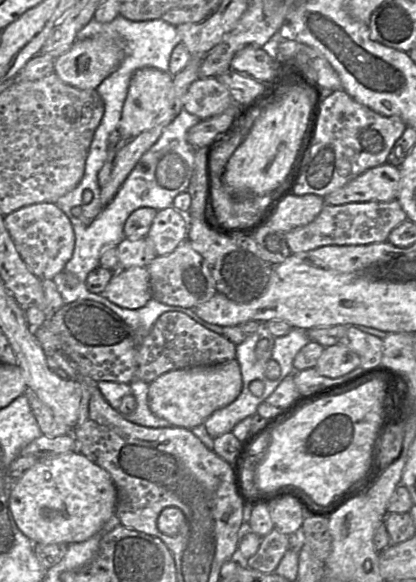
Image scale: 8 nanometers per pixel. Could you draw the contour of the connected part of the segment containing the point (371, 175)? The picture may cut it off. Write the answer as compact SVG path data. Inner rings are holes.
M389 163L366 170L343 187L324 198L325 204L342 205L352 202L391 201L397 198L399 168Z

